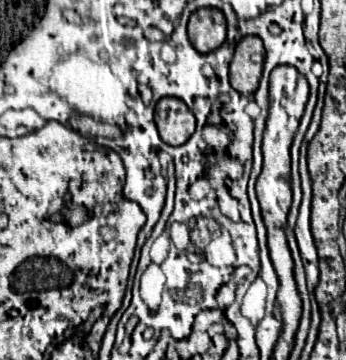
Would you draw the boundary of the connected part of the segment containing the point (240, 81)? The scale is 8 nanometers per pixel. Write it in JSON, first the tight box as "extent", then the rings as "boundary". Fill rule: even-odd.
{"extent":[230,37,264,95],"boundary":[[[244,37],[236,45],[236,53],[230,63],[230,85],[242,95],[256,93],[262,75],[262,65],[264,65],[262,39]]]}

